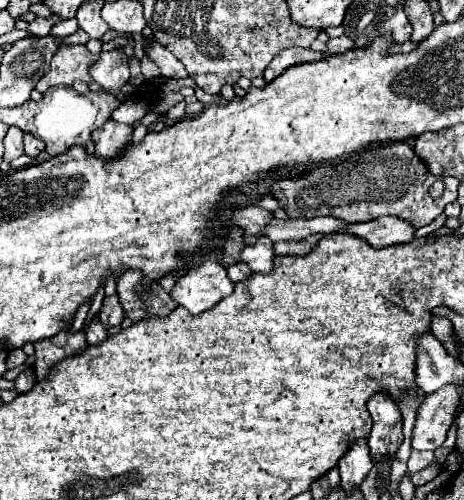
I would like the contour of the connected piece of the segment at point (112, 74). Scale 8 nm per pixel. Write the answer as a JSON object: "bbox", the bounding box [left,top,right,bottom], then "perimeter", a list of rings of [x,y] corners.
{"bbox":[90,49,130,91],"perimeter":[[[118,49],[102,51],[98,63],[90,67],[90,75],[102,87],[102,91],[120,91],[130,79],[126,55]]]}

